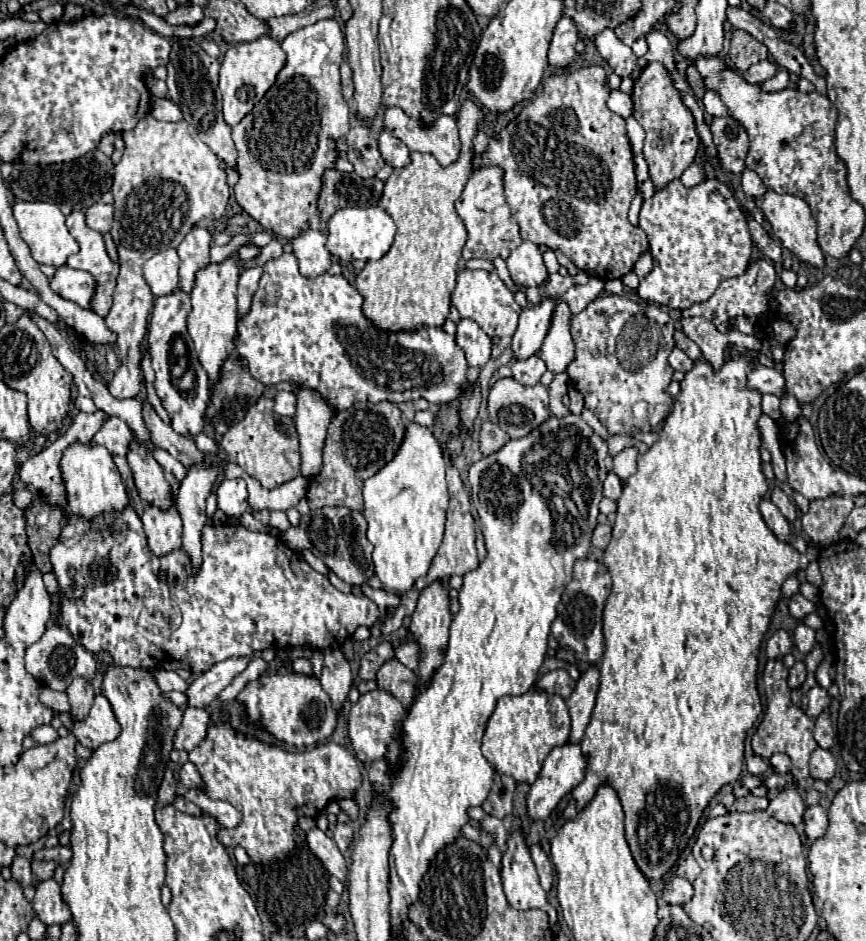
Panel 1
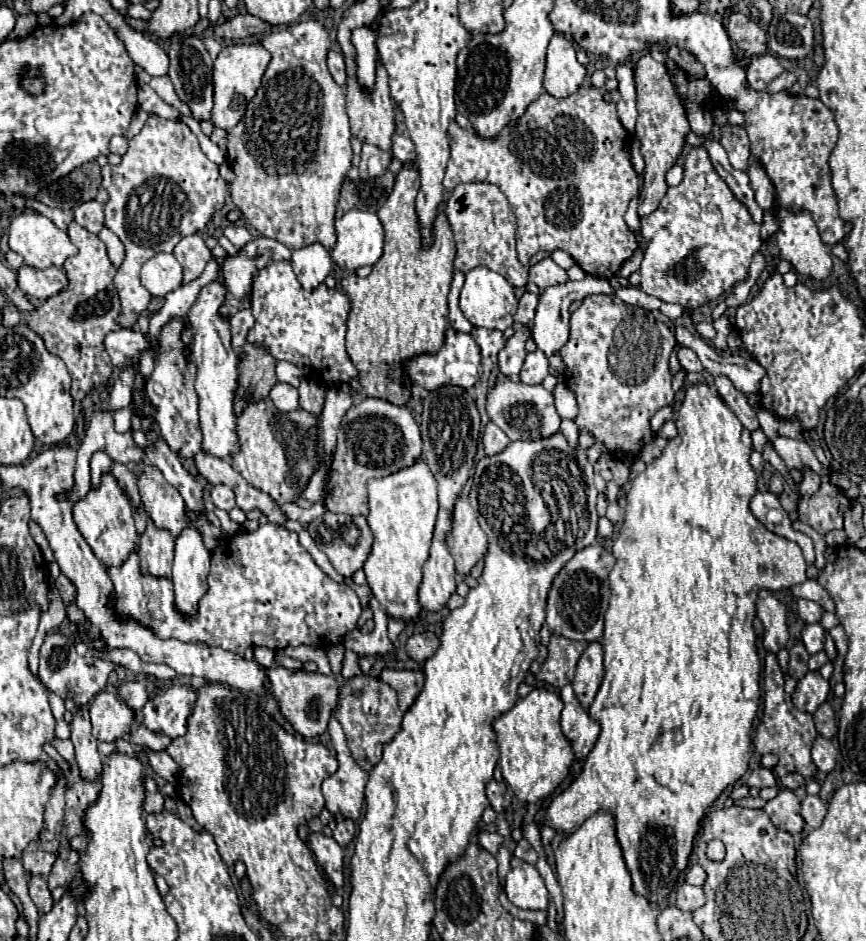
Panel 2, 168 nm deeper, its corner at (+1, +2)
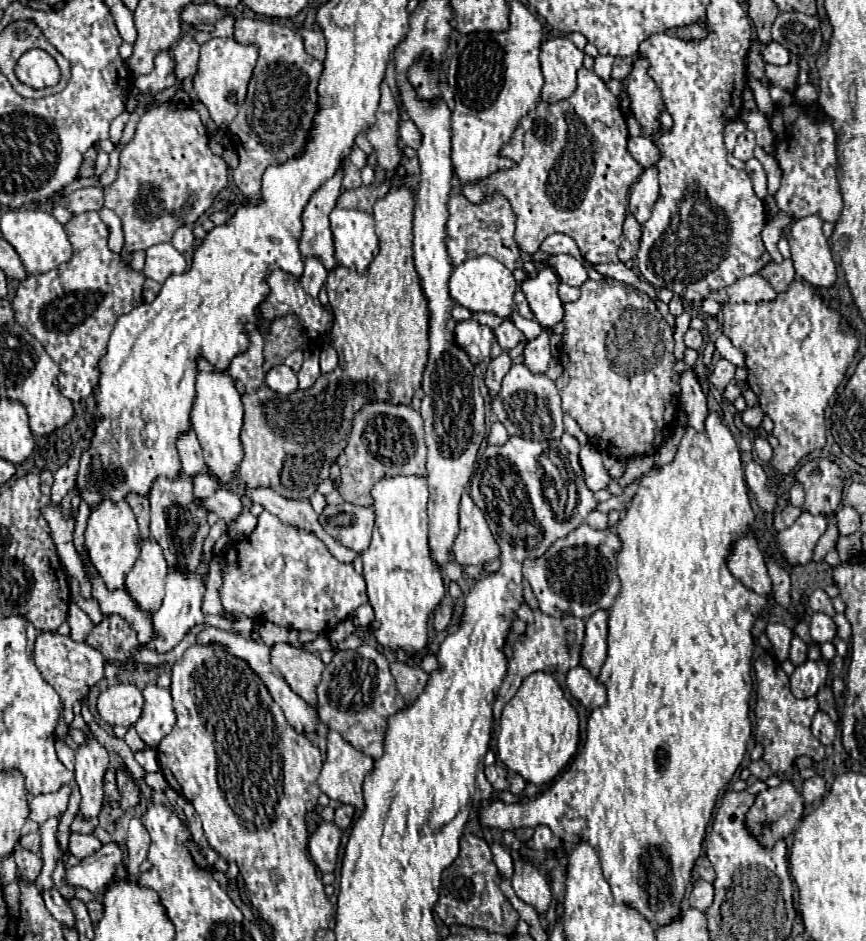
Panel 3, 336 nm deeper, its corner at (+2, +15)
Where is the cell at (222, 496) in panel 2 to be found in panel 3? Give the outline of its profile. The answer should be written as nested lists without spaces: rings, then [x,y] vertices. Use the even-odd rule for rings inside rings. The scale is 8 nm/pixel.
[[[199,474],[193,478],[193,500],[203,506],[203,498],[215,494],[219,490],[219,482],[211,474]]]

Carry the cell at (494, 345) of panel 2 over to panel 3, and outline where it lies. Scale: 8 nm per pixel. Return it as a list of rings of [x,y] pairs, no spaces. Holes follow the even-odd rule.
[[[505,320],[499,328],[495,328],[495,336],[497,336],[497,340],[499,340],[499,344],[501,344],[503,350],[511,350],[519,342],[525,340],[523,332],[513,322],[509,322],[509,320]]]

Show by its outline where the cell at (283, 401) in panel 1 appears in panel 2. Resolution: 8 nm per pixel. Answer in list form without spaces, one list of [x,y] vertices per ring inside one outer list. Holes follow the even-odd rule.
[[[276,383],[270,391],[270,399],[280,411],[296,411],[298,409],[298,391],[292,385]]]

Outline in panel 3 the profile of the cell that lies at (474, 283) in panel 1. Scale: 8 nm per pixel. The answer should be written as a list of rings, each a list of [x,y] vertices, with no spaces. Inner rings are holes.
[[[477,256],[465,260],[461,266],[453,270],[449,280],[449,292],[457,304],[469,308],[471,312],[489,312],[501,318],[507,318],[515,312],[515,302],[513,302],[515,290],[517,290],[517,282],[511,270],[507,270],[499,260],[491,256]]]

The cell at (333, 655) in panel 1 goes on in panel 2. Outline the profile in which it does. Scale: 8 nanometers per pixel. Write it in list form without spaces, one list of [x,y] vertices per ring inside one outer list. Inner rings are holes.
[[[332,717],[330,719],[330,737],[336,749],[336,759],[340,763],[338,771],[330,775],[322,783],[322,793],[326,799],[326,809],[330,813],[340,813],[346,819],[356,821],[362,813],[364,805],[364,785],[368,781],[368,773],[362,771],[354,759],[350,757],[350,749],[346,745],[346,737],[342,725]]]

